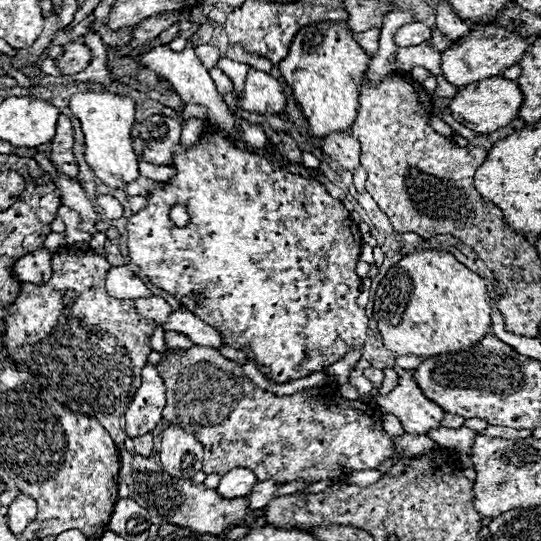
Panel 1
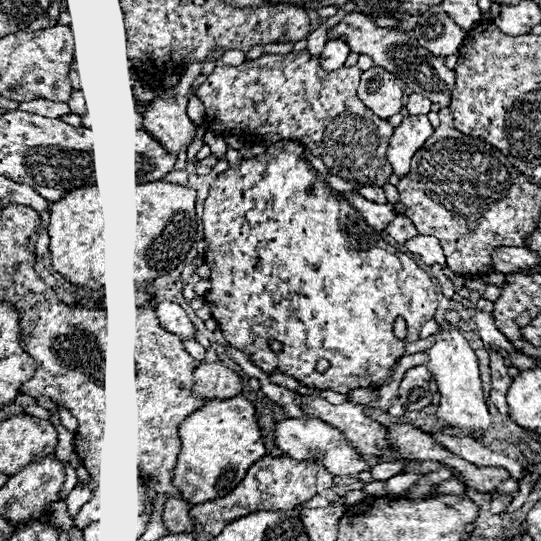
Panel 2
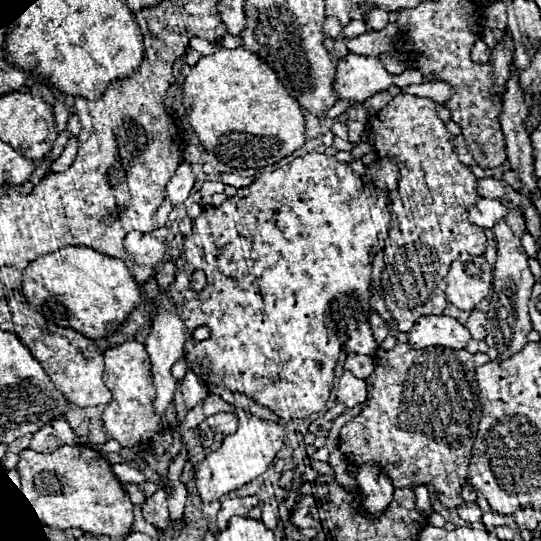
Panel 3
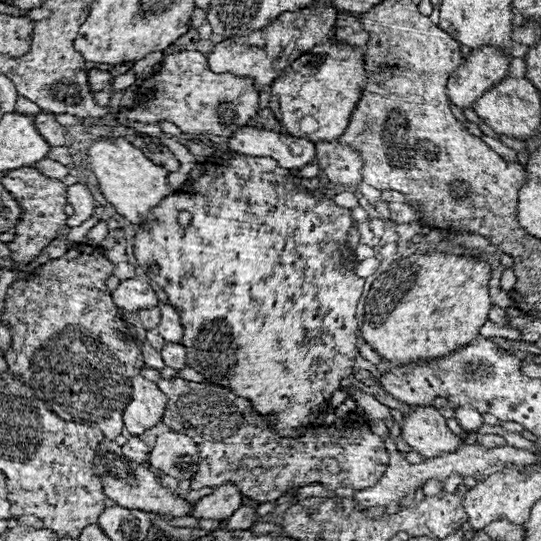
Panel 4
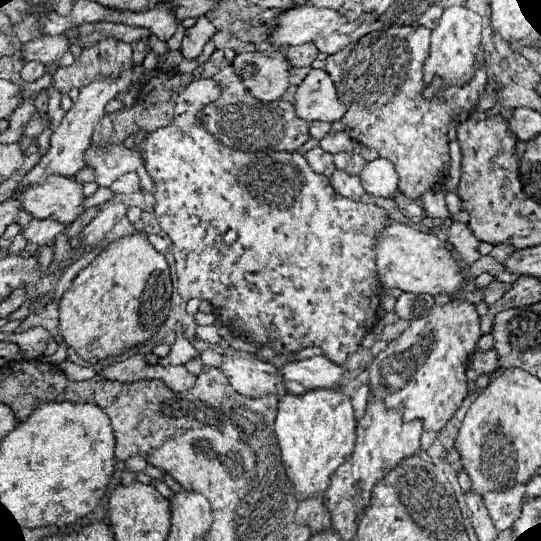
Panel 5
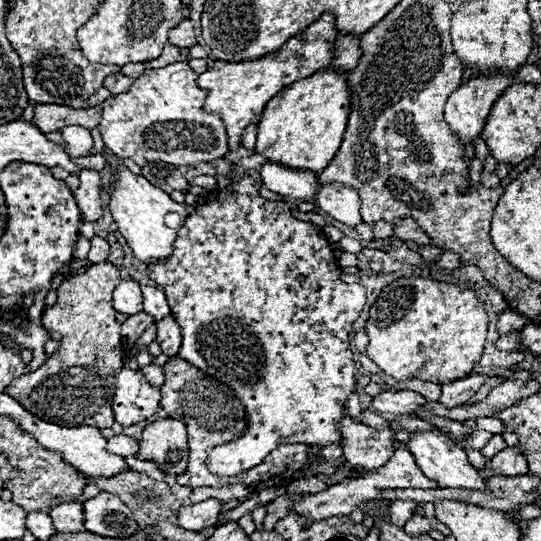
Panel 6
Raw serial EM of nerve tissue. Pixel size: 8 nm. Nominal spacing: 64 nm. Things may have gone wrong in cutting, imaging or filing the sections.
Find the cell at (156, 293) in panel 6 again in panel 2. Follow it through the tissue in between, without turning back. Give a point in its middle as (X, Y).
(375, 215)

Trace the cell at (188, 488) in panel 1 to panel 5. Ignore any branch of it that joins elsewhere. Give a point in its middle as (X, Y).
(299, 25)

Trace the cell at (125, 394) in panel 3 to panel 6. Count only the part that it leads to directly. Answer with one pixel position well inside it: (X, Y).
(163, 121)

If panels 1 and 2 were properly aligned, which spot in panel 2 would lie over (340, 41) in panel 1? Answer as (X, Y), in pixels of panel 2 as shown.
(192, 489)

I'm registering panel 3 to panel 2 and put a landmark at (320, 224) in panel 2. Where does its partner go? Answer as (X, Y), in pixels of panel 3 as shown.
(328, 286)

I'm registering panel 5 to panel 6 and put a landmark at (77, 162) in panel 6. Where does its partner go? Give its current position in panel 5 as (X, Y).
(487, 267)

